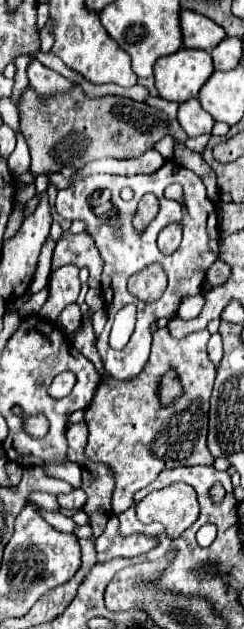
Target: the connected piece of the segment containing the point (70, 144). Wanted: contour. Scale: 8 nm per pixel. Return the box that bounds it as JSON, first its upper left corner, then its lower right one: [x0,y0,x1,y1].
[19,85,219,205]

